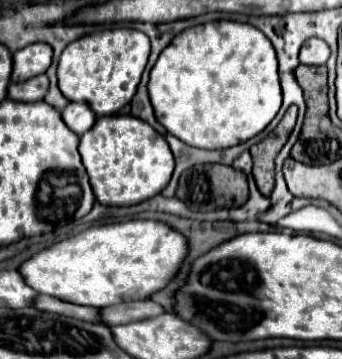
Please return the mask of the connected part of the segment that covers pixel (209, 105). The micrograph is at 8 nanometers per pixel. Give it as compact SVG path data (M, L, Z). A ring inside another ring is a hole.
M218 20L180 32L158 56L148 82L156 120L188 146L224 150L260 134L282 106L272 42L254 26Z

